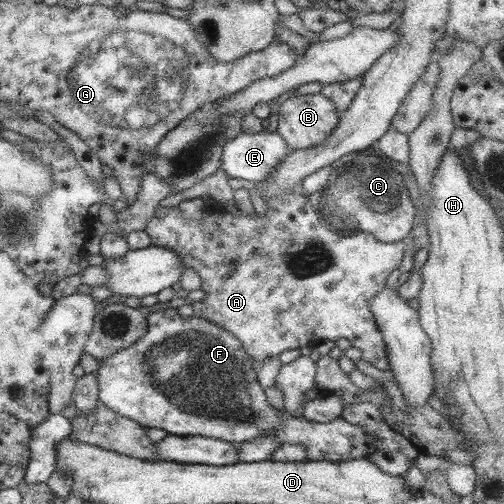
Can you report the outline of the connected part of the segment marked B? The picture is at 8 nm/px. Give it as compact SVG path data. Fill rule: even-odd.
M321 92L315 94L293 95L282 102L279 108L277 134L286 141L290 150L304 150L322 144L340 123L336 104Z

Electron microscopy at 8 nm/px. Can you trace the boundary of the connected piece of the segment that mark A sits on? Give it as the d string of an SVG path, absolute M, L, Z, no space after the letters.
M302 181L296 182L290 190L284 190L282 194L272 196L272 198L266 198L266 196L264 196L264 193L266 193L262 192L264 185L268 184L256 183L255 185L260 191L260 194L262 194L267 206L266 214L262 217L257 214L257 218L252 218L244 214L241 210L238 210L234 214L228 212L226 208L218 204L217 207L206 208L203 220L194 220L192 218L186 218L177 207L164 208L158 206L155 210L155 216L148 221L145 231L146 234L152 238L152 245L174 250L184 266L194 270L200 275L200 278L203 279L201 290L206 292L206 297L204 297L202 301L192 303L192 308L194 309L193 316L208 320L208 322L212 322L216 324L216 326L230 331L230 334L238 338L242 344L242 348L246 350L248 358L254 361L255 364L257 364L257 362L266 362L266 360L270 360L270 358L274 358L274 356L280 356L280 354L286 352L286 350L312 346L313 344L325 340L336 341L339 338L346 338L346 340L350 341L351 346L355 346L362 351L361 358L366 360L366 362L370 362L374 368L378 368L378 370L390 370L390 361L388 361L388 353L386 353L386 343L384 343L383 334L378 328L376 316L374 316L372 310L370 310L370 299L372 299L374 295L378 295L378 293L386 287L388 276L401 266L406 252L407 240L400 240L400 242L380 242L369 231L348 236L340 235L338 231L332 231L332 229L329 229L324 222L322 222L320 213L314 210L310 204L309 198L304 194Z

